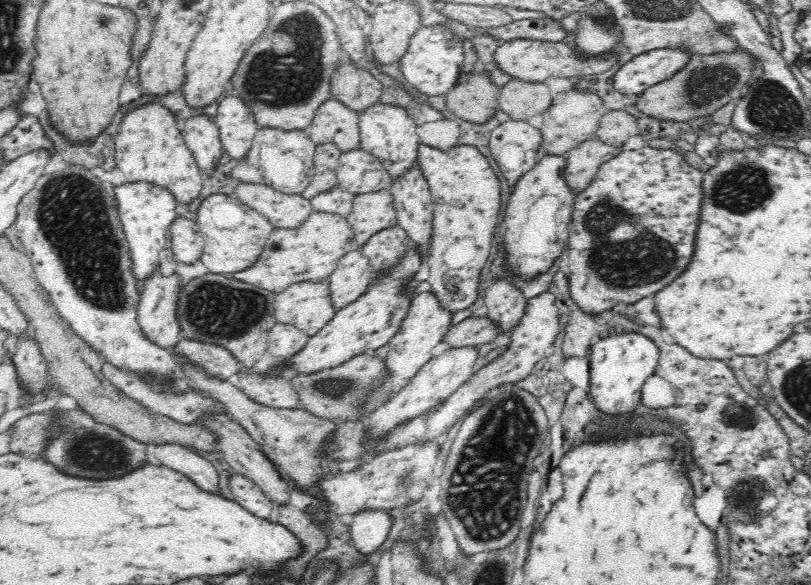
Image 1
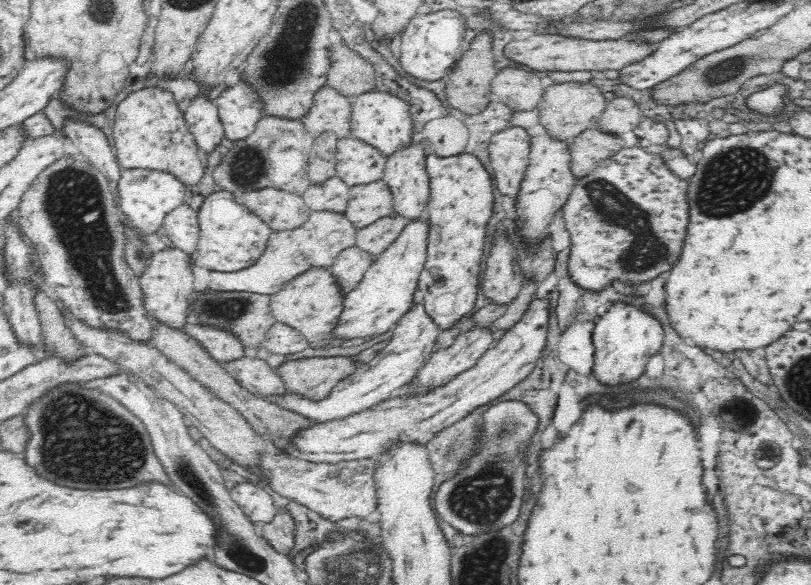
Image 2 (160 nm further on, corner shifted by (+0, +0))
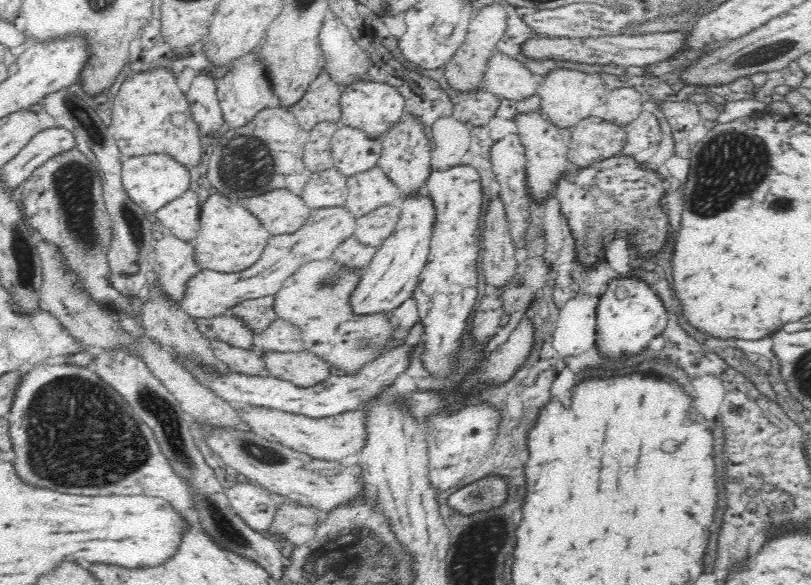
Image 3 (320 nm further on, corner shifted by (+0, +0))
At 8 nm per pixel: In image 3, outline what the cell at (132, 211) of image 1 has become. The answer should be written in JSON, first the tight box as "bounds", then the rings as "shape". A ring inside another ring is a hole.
{"bounds":[121,154,191,217],"shape":[[[140,154],[140,156],[123,157],[121,161],[121,179],[128,196],[153,217],[154,213],[178,198],[190,189],[191,176],[187,166],[182,166],[171,154]]]}

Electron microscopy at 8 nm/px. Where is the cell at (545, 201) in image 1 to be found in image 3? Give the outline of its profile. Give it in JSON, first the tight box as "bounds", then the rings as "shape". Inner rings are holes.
{"bounds":[511,112,575,202],"shape":[[[539,112],[521,113],[514,117],[511,128],[520,137],[521,143],[525,146],[527,158],[527,191],[535,202],[553,196],[554,184],[564,172],[570,171],[575,166],[568,160],[567,154],[571,137],[571,129],[560,128],[552,124],[549,119]]]}

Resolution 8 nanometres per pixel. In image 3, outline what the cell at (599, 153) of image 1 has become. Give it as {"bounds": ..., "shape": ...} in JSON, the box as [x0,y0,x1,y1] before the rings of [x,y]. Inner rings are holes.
{"bounds":[567,112,627,168],"shape":[[[601,112],[578,120],[570,129],[572,140],[569,144],[567,157],[575,167],[579,168],[618,155],[627,141],[624,127],[616,126],[613,122],[604,119]]]}

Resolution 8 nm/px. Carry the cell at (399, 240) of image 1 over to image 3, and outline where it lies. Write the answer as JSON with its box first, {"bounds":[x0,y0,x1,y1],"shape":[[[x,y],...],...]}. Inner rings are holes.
{"bounds":[352,203,399,248],"shape":[[[398,203],[380,206],[364,216],[355,218],[352,233],[362,244],[378,248],[392,234],[399,216]]]}

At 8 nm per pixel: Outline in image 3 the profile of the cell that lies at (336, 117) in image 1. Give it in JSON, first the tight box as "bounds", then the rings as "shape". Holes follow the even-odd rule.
{"bounds":[290,69,342,131],"shape":[[[325,69],[310,82],[308,90],[301,94],[301,100],[296,102],[290,111],[296,117],[300,129],[305,131],[320,124],[336,125],[340,120],[342,86],[336,84]]]}

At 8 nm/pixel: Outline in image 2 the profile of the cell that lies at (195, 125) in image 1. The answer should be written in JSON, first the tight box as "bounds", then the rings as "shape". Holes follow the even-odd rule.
{"bounds":[184,93,225,156],"shape":[[[201,93],[188,101],[188,108],[184,110],[184,114],[186,114],[186,124],[203,156],[212,152],[225,137],[225,130],[214,100]]]}

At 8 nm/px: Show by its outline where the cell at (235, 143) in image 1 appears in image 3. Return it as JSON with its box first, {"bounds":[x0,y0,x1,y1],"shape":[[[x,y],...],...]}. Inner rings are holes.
{"bounds":[216,54,282,129],"shape":[[[244,54],[242,58],[238,58],[234,62],[232,70],[224,78],[216,80],[216,86],[223,119],[232,129],[250,122],[256,114],[260,114],[260,110],[272,110],[274,106],[282,106],[280,100],[274,98],[274,94],[272,94],[264,64],[260,62],[258,54]]]}

